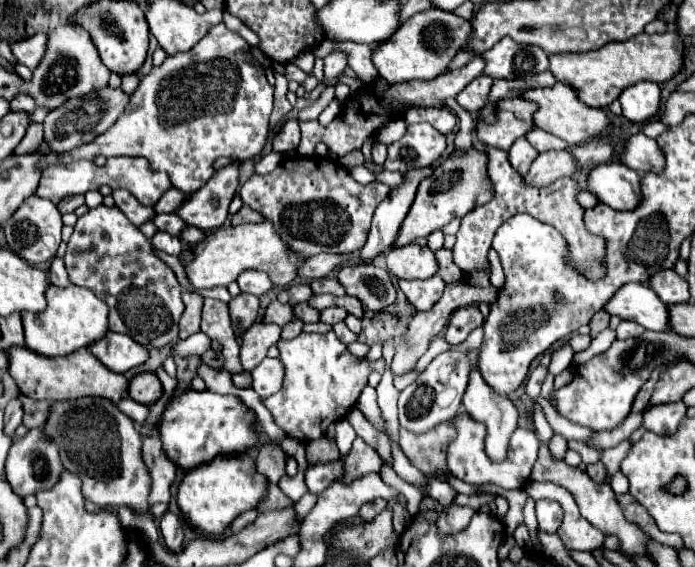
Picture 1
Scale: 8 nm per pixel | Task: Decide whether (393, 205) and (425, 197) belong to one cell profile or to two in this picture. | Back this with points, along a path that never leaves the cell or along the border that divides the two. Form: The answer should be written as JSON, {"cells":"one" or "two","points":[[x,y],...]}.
{"cells":"two","points":[[392,247],[402,222],[410,211],[410,206],[413,204],[413,199],[420,182],[425,177],[433,175],[434,166]]}

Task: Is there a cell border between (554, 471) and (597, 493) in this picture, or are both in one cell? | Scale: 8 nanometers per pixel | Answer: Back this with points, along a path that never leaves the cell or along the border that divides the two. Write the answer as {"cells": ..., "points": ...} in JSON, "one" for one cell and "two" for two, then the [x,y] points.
{"cells":"one","points":[[576,484]]}

